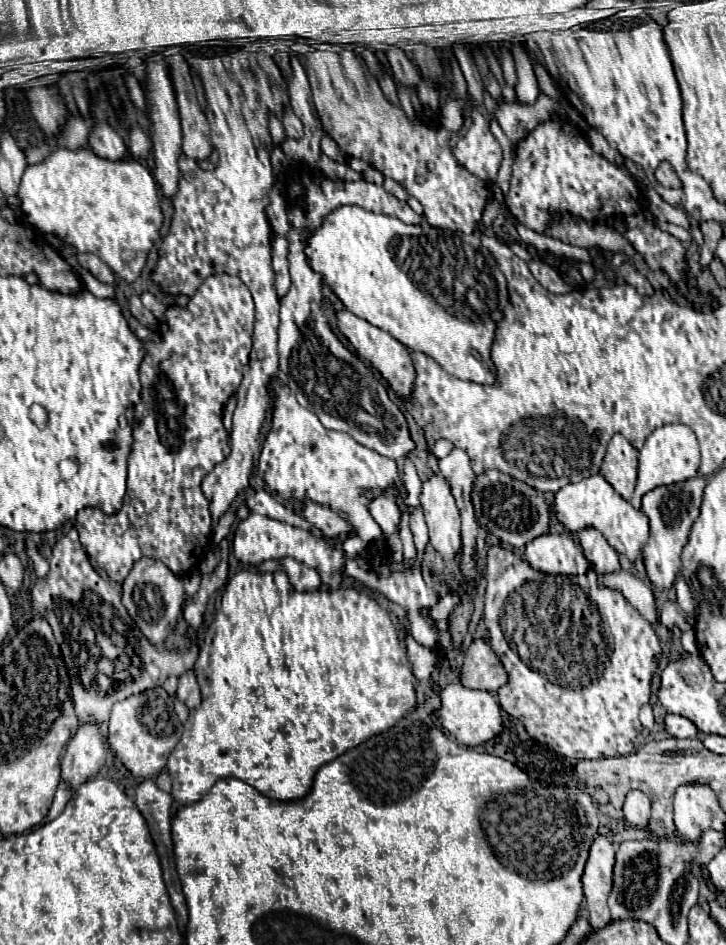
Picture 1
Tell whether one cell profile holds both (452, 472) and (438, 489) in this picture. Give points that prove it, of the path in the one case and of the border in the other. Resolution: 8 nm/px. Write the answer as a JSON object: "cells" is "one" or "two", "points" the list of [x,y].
{"cells":"two","points":[[438,475],[441,475],[445,479],[445,482],[449,484],[451,494],[453,495],[457,508],[460,512],[460,517],[462,520],[461,552]]}

